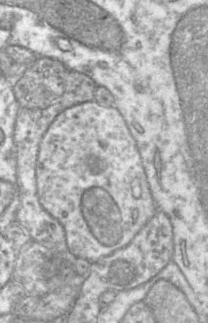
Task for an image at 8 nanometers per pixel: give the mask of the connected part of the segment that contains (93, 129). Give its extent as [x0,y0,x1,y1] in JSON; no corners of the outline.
[36,100,158,262]

